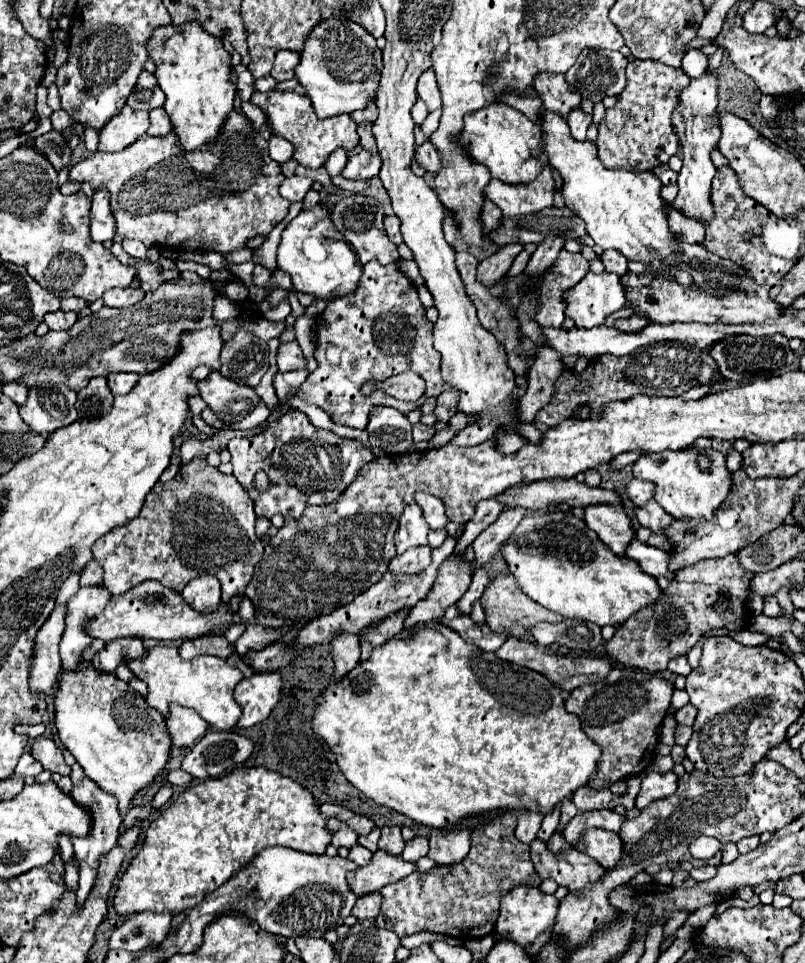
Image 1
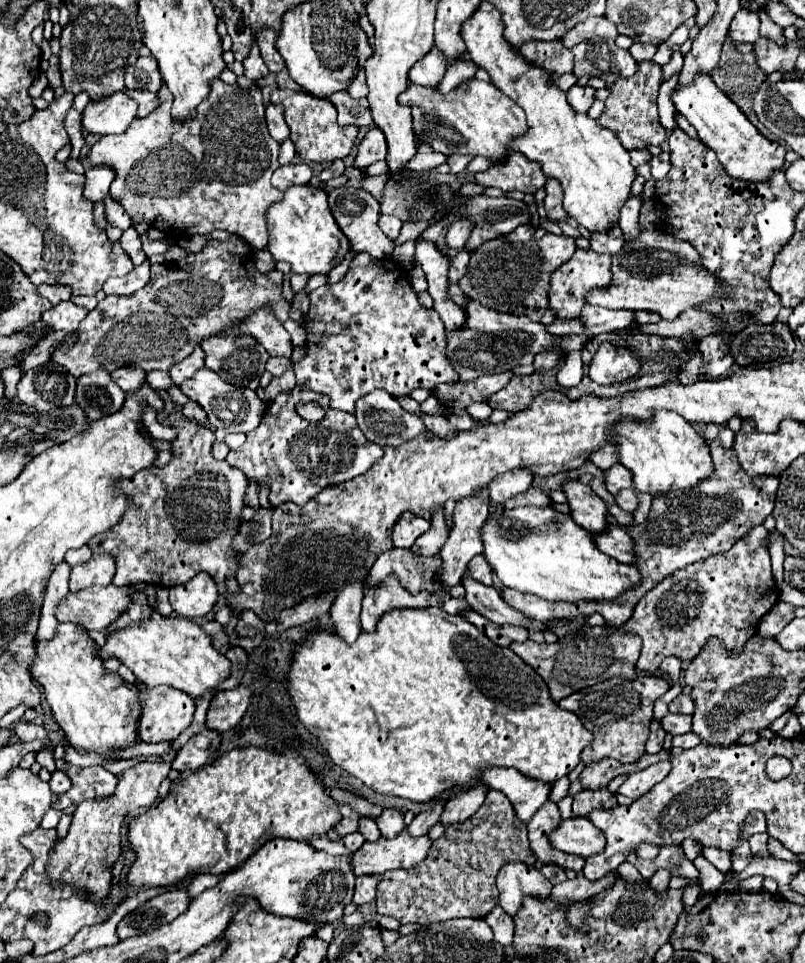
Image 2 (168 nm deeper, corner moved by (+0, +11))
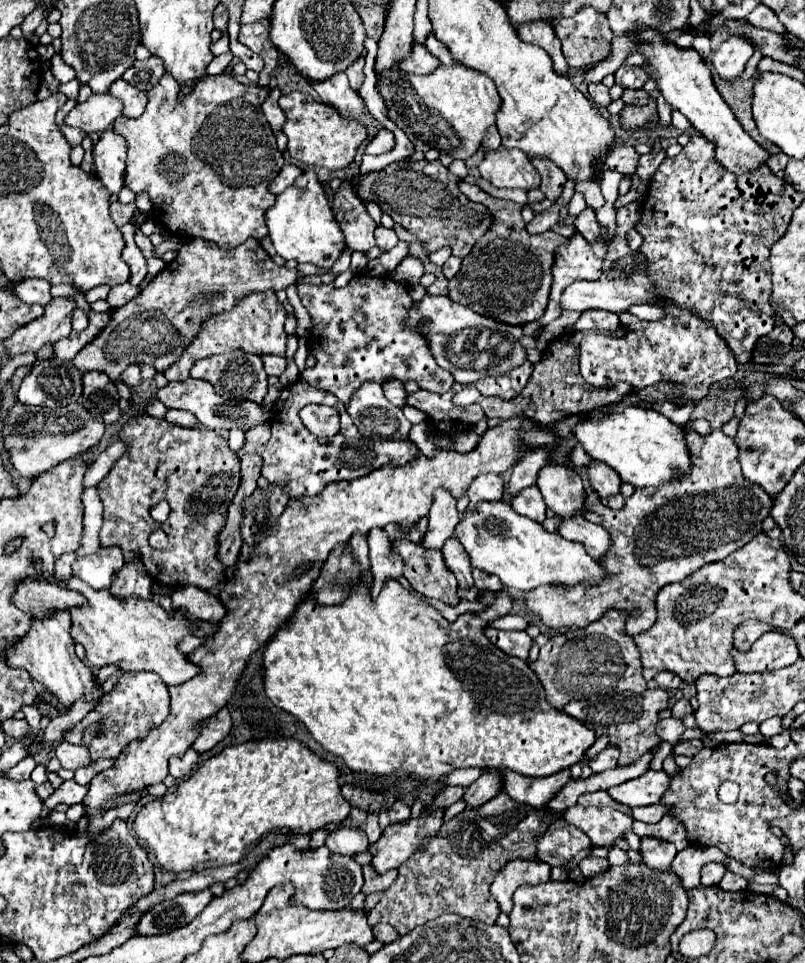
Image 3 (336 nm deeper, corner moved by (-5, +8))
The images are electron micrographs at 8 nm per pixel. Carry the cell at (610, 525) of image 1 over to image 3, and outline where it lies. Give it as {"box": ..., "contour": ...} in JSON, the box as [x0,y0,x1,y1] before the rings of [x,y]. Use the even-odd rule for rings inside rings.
{"box":[537,464,585,518],"contour":[[[545,464],[539,472],[537,488],[541,490],[545,504],[561,518],[583,516],[585,508],[585,488],[581,476],[563,464]]]}

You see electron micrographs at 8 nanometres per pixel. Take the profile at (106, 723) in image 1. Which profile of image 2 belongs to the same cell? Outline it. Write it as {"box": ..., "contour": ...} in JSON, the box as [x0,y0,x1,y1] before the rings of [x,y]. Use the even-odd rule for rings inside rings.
{"box":[30,623,140,761],"contour":[[[60,623],[58,633],[50,641],[36,643],[36,657],[30,663],[30,675],[44,687],[44,697],[54,709],[54,719],[64,729],[64,735],[72,747],[78,751],[96,751],[108,761],[116,761],[114,755],[126,745],[138,743],[138,719],[140,719],[140,701],[138,689],[132,683],[122,681],[118,673],[108,673],[102,659],[96,655],[94,641],[88,633],[74,623]]]}

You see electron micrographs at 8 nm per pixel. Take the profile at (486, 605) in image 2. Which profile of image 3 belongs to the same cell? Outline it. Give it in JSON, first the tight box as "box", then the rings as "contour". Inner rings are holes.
{"box":[441,538,475,590],"contour":[[[449,538],[441,552],[443,552],[447,568],[451,568],[451,572],[455,574],[459,588],[465,588],[465,590],[473,588],[475,580],[473,580],[473,574],[471,574],[471,560],[469,560],[467,552],[463,550],[461,542],[457,538]]]}

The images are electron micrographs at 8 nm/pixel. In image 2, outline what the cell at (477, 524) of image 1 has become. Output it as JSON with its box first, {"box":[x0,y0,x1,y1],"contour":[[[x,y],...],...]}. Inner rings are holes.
{"box":[490,469,534,503],"contour":[[[516,469],[514,473],[506,473],[506,477],[498,477],[498,481],[490,485],[490,499],[492,503],[504,503],[530,489],[532,481],[534,475],[526,473],[526,469]]]}

